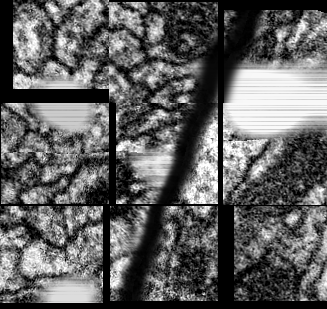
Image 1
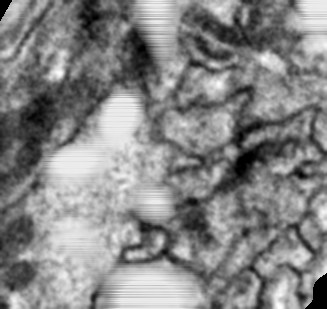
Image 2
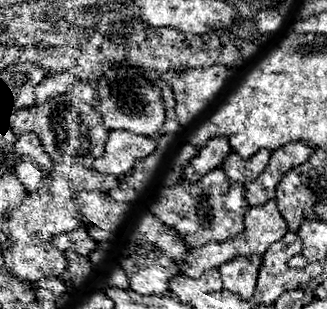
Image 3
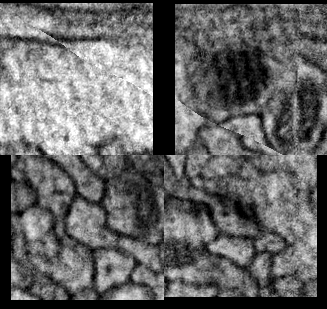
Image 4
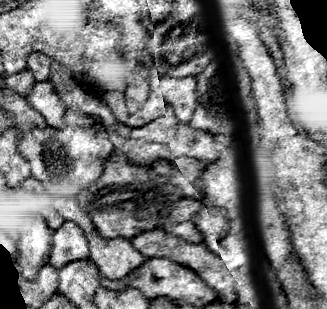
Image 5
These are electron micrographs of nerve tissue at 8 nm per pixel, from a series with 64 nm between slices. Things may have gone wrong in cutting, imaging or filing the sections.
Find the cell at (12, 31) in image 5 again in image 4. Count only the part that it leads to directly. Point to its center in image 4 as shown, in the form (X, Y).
(275, 199)

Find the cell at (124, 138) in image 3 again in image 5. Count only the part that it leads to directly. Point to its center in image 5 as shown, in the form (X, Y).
(181, 93)

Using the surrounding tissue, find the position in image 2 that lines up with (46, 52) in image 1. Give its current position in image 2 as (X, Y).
(270, 286)

